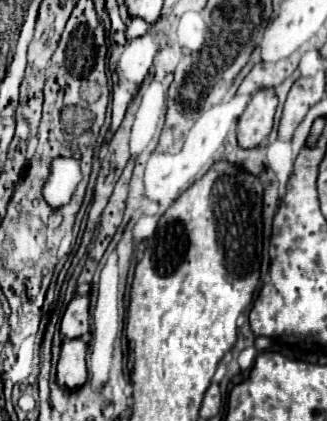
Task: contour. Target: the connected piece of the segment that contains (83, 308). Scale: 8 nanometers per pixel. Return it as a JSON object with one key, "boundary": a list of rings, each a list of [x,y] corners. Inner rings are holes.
{"boundary":[[[77,296],[69,302],[61,318],[61,334],[69,340],[89,334],[89,296]]]}

